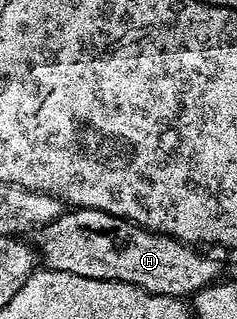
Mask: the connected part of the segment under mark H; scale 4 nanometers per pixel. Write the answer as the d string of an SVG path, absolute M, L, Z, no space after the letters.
M69 208L58 218L36 231L36 249L46 267L95 280L130 282L152 294L182 300L197 294L204 286L218 281L221 266L213 258L200 254L196 245L156 234L146 226L130 222L102 210Z

